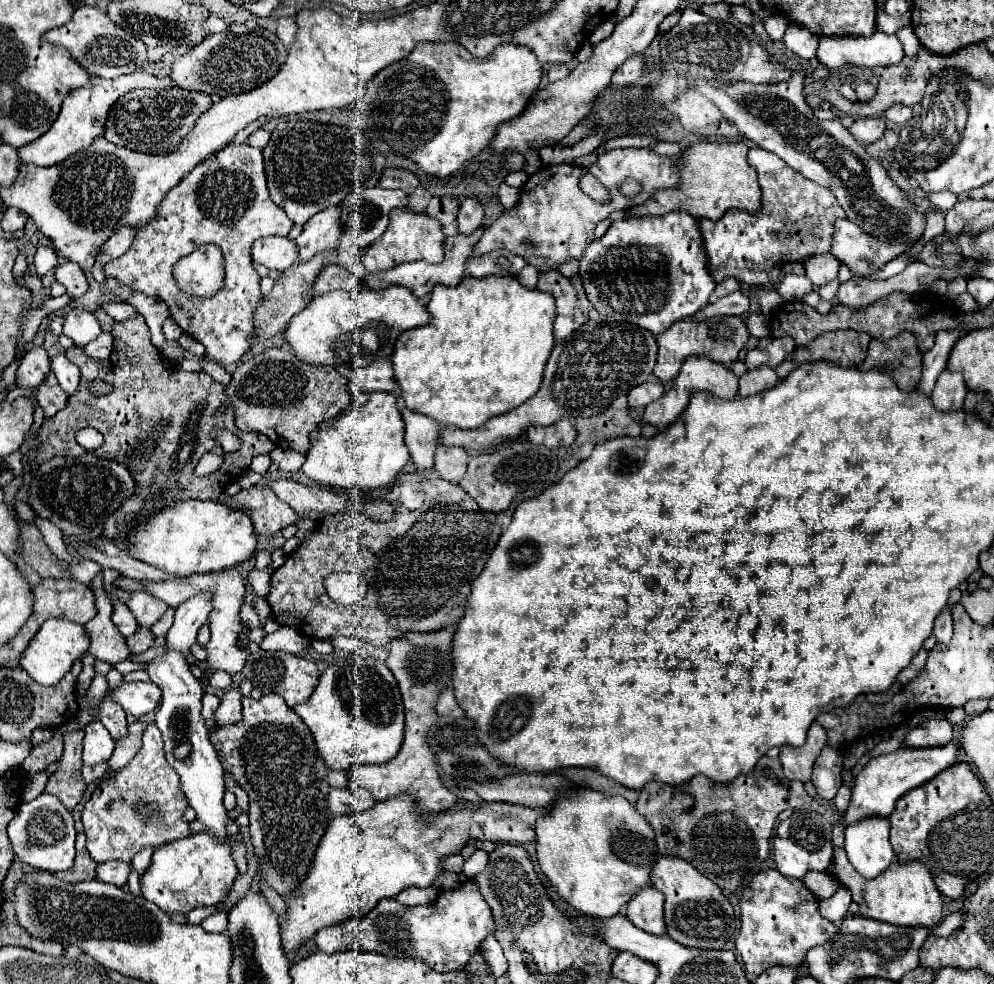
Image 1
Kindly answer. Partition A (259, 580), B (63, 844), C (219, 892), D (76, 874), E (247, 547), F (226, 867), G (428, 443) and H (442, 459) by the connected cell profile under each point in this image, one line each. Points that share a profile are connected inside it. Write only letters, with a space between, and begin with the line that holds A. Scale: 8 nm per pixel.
A
B
C F
D
E
G
H

